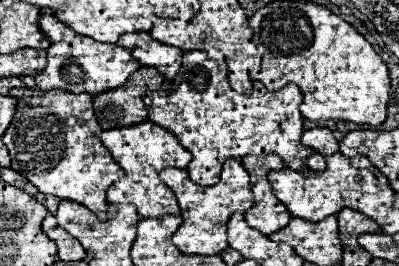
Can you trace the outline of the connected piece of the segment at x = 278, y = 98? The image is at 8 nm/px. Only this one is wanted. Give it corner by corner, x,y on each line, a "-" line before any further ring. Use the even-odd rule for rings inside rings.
193,50
183,56
183,68
175,80
173,92
163,96
155,92
145,98
145,104
149,108
149,120
171,130
183,148
193,154
187,168
191,180
201,186
213,186
219,182
225,160
241,160
247,154
279,154
285,164
297,172
303,168
309,168
311,172
325,170
325,158
301,144
301,100
301,90
293,82
277,92
269,92
261,82
255,82
251,96
237,94
227,84
227,64
221,52
217,52
217,62
213,62
207,52
-
199,76
205,80
199,82

